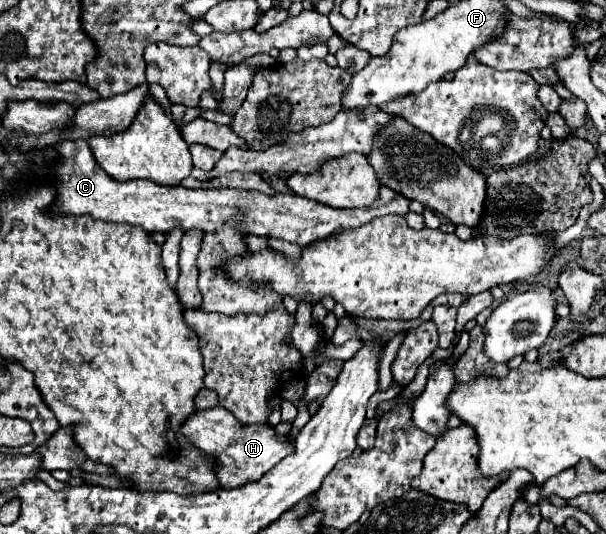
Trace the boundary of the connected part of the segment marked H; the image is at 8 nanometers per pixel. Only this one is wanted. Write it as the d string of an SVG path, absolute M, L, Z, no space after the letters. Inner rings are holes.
M213 407L197 411L181 425L183 435L201 451L211 453L219 461L217 477L221 487L233 489L251 481L259 481L269 469L273 469L283 457L293 453L293 443L285 435L277 435L275 429L265 425L241 425L225 407Z

